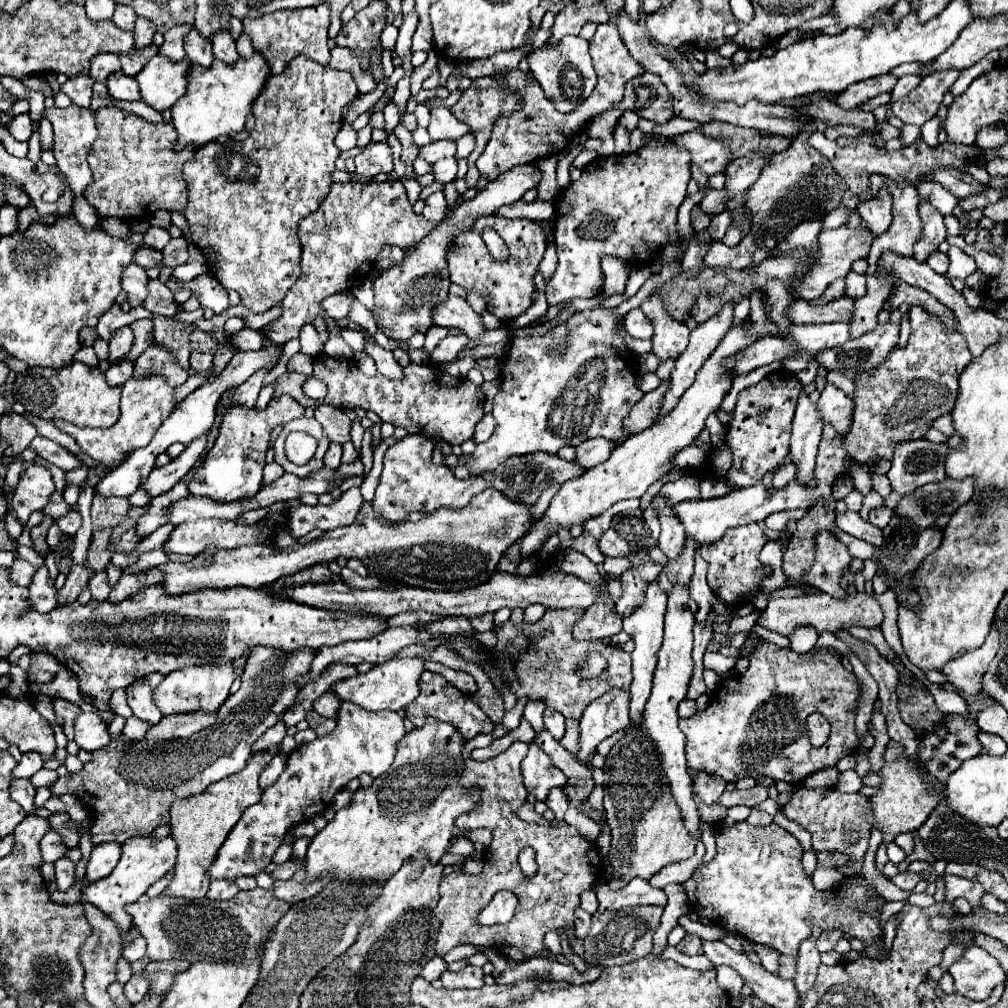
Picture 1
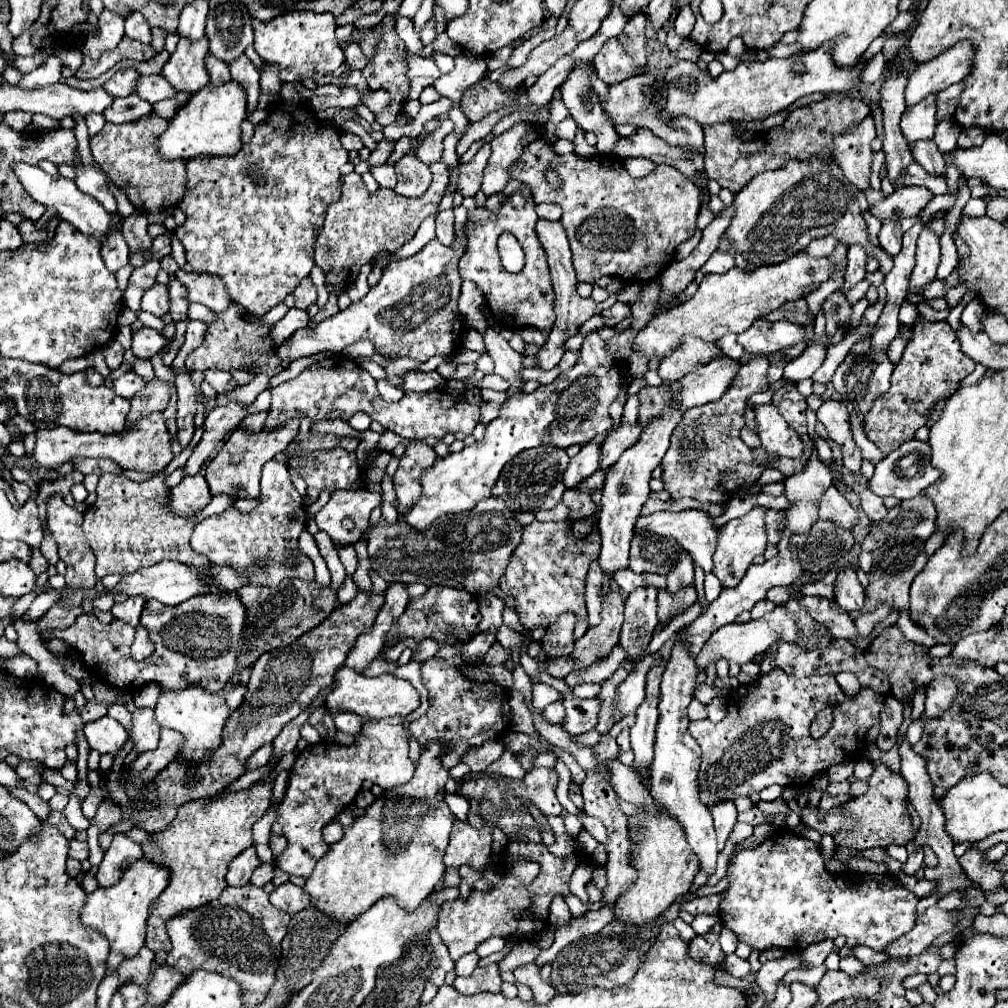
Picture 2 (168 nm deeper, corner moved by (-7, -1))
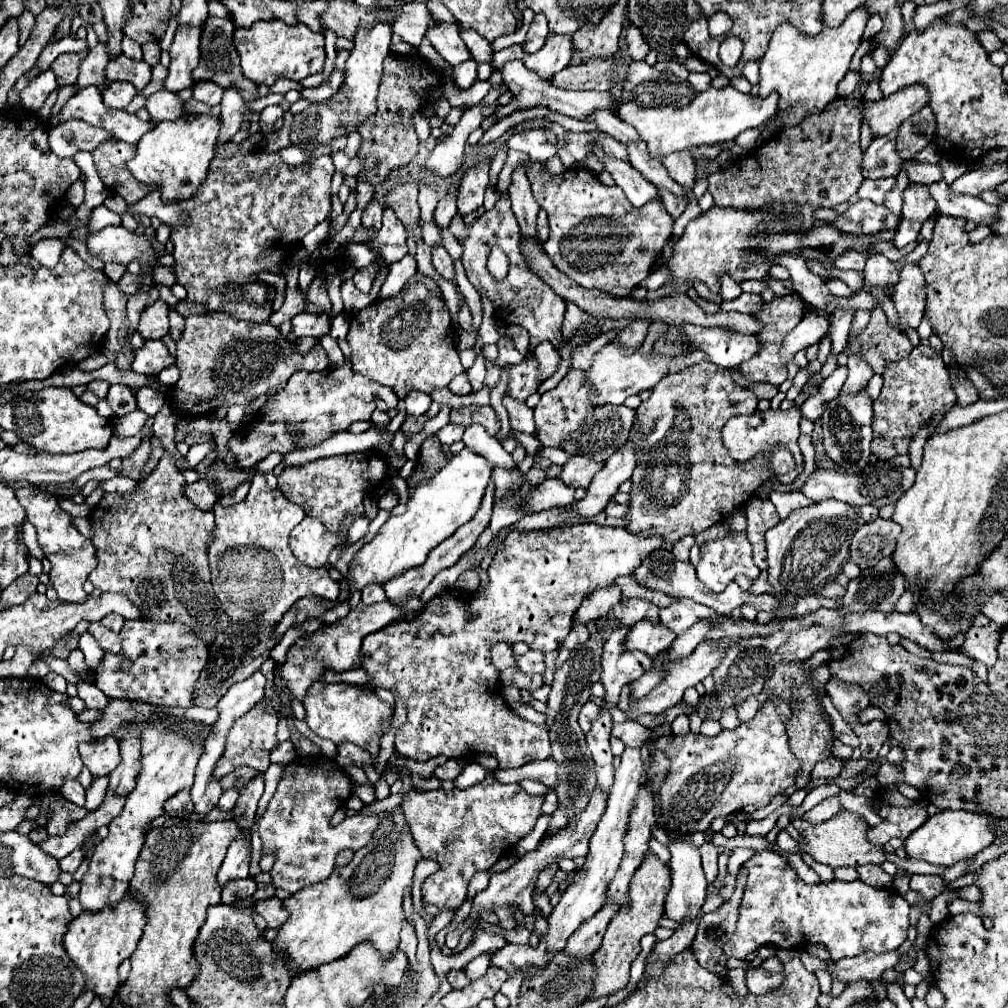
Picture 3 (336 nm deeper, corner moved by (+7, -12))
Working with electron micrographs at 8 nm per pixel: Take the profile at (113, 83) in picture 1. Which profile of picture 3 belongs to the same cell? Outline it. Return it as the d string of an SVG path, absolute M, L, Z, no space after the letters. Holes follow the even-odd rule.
M161 89L147 97L145 109L149 111L151 119L155 119L155 121L165 121L165 119L175 121L177 117L183 115L183 101L175 93Z

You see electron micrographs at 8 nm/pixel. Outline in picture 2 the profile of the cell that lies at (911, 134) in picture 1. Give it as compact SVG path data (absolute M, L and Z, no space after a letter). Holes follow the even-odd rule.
M921 140L915 144L913 160L919 162L931 176L945 176L945 160L933 140Z

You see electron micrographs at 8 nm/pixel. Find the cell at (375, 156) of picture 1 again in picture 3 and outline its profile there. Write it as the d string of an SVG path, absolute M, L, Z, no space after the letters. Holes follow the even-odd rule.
M369 201L369 205L363 209L363 225L379 229L381 227L381 213L383 213L381 203L379 201Z

